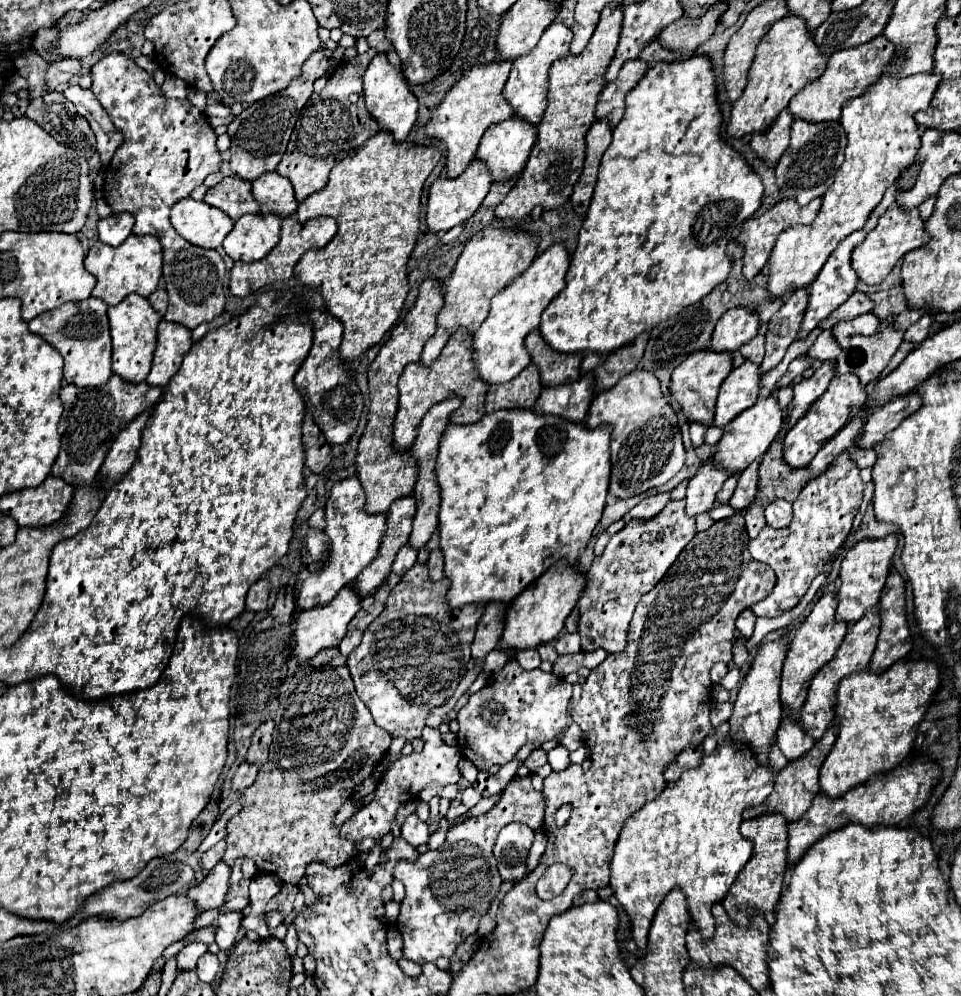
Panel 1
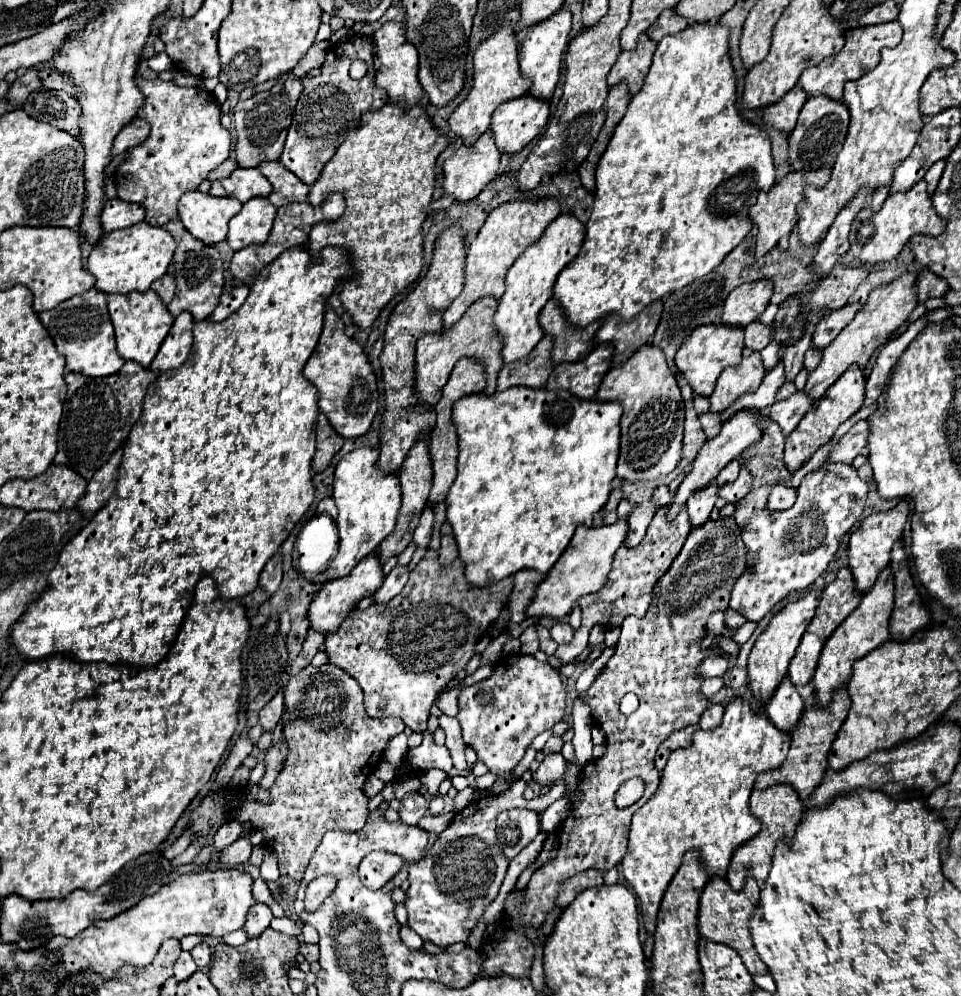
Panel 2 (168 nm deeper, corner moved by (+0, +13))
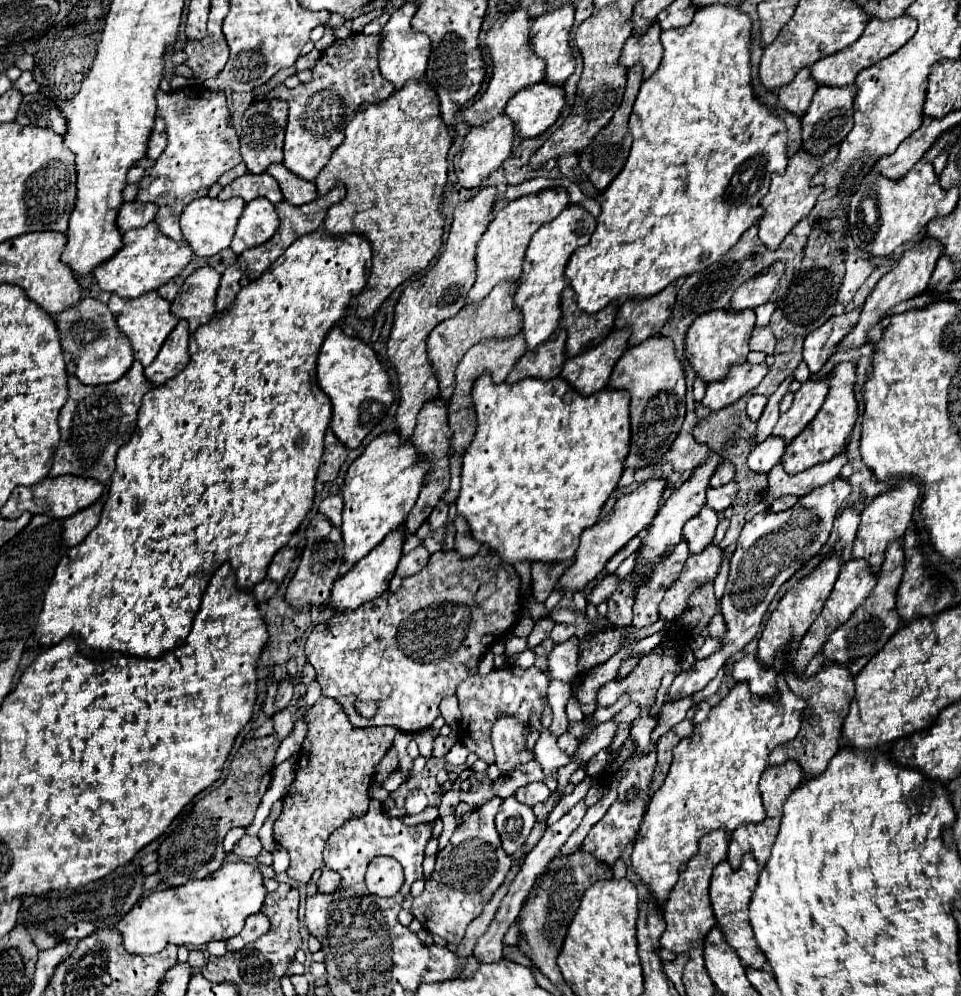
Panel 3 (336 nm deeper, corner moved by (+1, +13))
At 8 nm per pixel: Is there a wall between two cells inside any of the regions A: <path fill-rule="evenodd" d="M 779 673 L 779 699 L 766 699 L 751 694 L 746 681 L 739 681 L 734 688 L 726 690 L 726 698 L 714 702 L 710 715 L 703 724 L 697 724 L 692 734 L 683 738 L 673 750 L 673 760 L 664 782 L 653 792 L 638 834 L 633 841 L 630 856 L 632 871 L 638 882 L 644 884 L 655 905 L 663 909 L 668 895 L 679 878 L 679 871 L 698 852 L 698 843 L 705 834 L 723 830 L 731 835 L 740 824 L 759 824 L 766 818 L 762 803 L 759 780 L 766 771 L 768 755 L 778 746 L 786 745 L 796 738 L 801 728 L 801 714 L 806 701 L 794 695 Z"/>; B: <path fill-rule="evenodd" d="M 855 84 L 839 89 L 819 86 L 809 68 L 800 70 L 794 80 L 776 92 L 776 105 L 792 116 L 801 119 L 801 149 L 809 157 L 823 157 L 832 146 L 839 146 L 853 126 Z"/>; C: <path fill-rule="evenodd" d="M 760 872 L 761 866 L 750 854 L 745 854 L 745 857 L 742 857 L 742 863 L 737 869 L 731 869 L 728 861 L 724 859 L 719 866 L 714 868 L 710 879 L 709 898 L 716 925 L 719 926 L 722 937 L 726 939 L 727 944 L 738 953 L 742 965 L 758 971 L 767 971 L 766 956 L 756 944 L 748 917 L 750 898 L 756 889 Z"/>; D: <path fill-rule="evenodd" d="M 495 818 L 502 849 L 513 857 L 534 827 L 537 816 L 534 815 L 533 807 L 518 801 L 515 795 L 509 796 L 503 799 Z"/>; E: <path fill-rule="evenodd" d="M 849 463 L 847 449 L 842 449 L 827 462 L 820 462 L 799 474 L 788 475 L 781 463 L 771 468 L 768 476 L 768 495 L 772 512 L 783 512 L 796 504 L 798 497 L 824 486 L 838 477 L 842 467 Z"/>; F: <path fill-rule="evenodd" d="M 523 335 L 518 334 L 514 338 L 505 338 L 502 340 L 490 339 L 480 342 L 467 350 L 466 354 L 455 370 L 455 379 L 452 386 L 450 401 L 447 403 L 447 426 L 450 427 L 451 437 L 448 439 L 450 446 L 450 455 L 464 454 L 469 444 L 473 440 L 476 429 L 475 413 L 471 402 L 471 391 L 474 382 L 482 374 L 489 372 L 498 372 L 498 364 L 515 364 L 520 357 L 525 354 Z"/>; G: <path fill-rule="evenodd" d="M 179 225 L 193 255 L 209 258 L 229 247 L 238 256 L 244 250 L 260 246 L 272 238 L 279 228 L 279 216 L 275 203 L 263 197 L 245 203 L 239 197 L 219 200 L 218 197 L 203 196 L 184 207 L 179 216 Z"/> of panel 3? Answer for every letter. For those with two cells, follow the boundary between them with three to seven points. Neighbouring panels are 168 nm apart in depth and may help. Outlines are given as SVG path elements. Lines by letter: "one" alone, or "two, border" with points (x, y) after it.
A: one
B: two, border (818, 84), (810, 102), (801, 119)
C: one
D: one
E: two, border (798, 496), (795, 494), (784, 494), (775, 497), (769, 503)
F: one
G: two, border (245, 203), (234, 228), (229, 247)

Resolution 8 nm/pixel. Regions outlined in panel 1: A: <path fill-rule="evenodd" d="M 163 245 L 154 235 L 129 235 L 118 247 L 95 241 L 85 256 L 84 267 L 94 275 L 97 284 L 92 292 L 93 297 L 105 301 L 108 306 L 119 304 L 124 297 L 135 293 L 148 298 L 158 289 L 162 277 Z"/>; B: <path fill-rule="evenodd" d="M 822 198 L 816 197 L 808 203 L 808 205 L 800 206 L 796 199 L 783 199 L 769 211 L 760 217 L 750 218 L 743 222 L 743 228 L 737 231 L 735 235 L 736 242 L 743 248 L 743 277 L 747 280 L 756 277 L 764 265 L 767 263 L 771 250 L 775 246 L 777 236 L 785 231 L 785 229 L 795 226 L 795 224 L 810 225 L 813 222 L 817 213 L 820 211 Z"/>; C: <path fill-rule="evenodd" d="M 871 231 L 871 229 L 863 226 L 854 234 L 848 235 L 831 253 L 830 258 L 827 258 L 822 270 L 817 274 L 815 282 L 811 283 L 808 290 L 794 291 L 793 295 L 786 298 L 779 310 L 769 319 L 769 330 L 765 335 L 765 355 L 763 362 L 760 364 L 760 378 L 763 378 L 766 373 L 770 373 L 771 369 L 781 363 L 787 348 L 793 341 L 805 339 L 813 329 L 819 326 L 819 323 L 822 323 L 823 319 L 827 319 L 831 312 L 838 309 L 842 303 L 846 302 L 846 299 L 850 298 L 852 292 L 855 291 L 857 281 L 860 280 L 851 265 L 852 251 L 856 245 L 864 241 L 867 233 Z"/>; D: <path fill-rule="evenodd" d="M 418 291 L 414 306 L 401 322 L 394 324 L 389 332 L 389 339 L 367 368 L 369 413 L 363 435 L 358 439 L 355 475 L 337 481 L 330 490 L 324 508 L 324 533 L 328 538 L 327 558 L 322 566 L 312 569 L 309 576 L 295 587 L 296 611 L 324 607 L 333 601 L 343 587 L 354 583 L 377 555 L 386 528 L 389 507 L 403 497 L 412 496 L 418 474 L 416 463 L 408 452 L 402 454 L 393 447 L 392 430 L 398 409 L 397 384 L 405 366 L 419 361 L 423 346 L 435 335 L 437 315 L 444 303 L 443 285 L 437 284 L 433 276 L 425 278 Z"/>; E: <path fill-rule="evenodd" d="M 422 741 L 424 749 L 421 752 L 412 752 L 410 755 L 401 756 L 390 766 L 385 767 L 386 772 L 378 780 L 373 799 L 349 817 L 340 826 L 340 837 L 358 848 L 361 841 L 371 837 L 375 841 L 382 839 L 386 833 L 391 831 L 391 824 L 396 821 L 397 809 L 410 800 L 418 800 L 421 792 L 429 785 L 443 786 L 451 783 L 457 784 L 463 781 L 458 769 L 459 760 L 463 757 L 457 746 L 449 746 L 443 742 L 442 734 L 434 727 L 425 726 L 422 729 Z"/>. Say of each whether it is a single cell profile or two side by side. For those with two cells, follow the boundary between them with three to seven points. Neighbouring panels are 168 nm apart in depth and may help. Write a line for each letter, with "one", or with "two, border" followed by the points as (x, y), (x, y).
A: one
B: one
C: two, border (808, 290), (806, 306), (795, 336), (797, 338)
D: two, border (355, 475), (364, 493), (365, 499), (362, 508), (367, 513), (385, 514)
E: one

